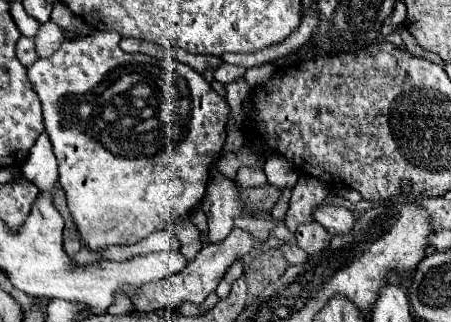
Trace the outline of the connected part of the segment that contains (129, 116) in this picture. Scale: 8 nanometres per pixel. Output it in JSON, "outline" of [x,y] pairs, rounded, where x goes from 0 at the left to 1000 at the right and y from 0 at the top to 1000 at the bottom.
{"outline":[[[206,96],[202,109],[162,121],[162,127],[144,127],[131,158],[122,158],[122,171],[113,171],[113,183],[86,183],[78,189],[64,220],[64,252],[73,264],[73,283],[82,289],[82,301],[91,307],[95,326],[95,376],[100,376],[100,401],[109,419],[109,438],[118,450],[126,506],[131,506],[131,568],[144,593],[149,612],[149,643],[166,680],[166,699],[180,724],[180,742],[188,748],[193,767],[202,773],[224,773],[224,767],[242,767],[242,761],[290,761],[304,755],[308,742],[370,711],[375,693],[384,693],[388,680],[406,680],[415,674],[432,643],[446,637],[446,618],[455,606],[455,581],[459,581],[459,556],[463,556],[463,519],[477,494],[477,481],[486,481],[494,444],[499,444],[499,382],[503,382],[503,351],[508,351],[508,326],[468,276],[468,264],[419,202],[397,196],[392,183],[344,183],[317,165],[277,165],[264,152],[264,109],[255,96]]]}

